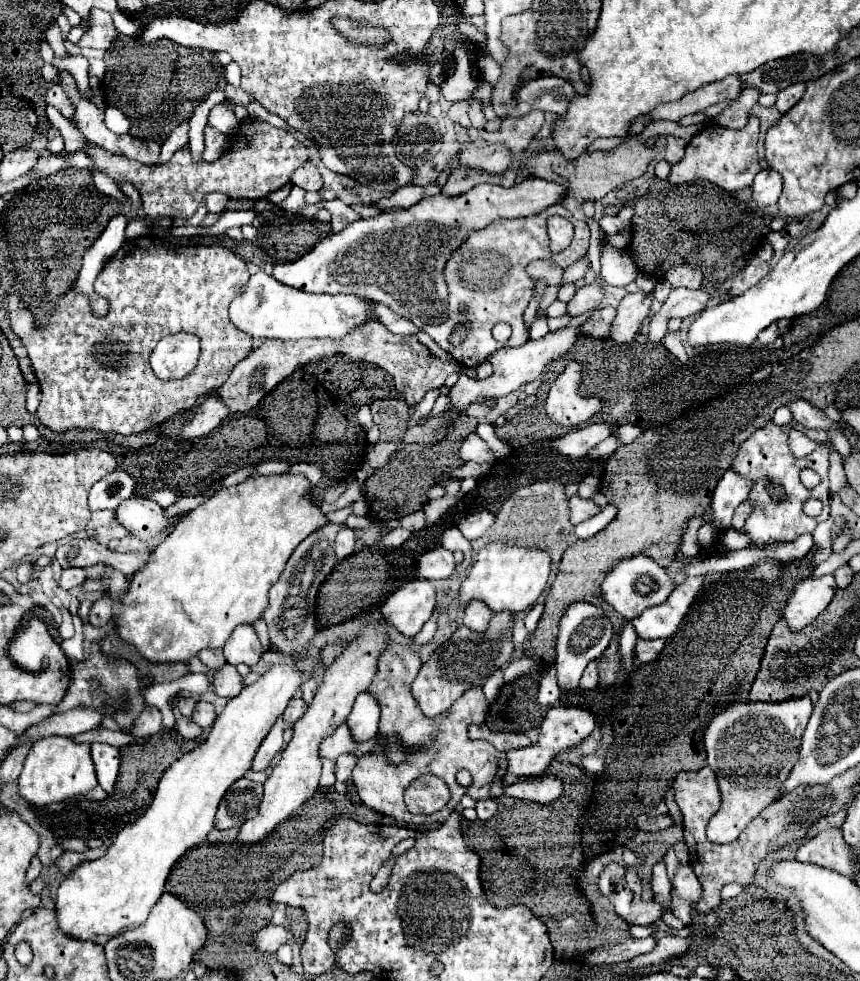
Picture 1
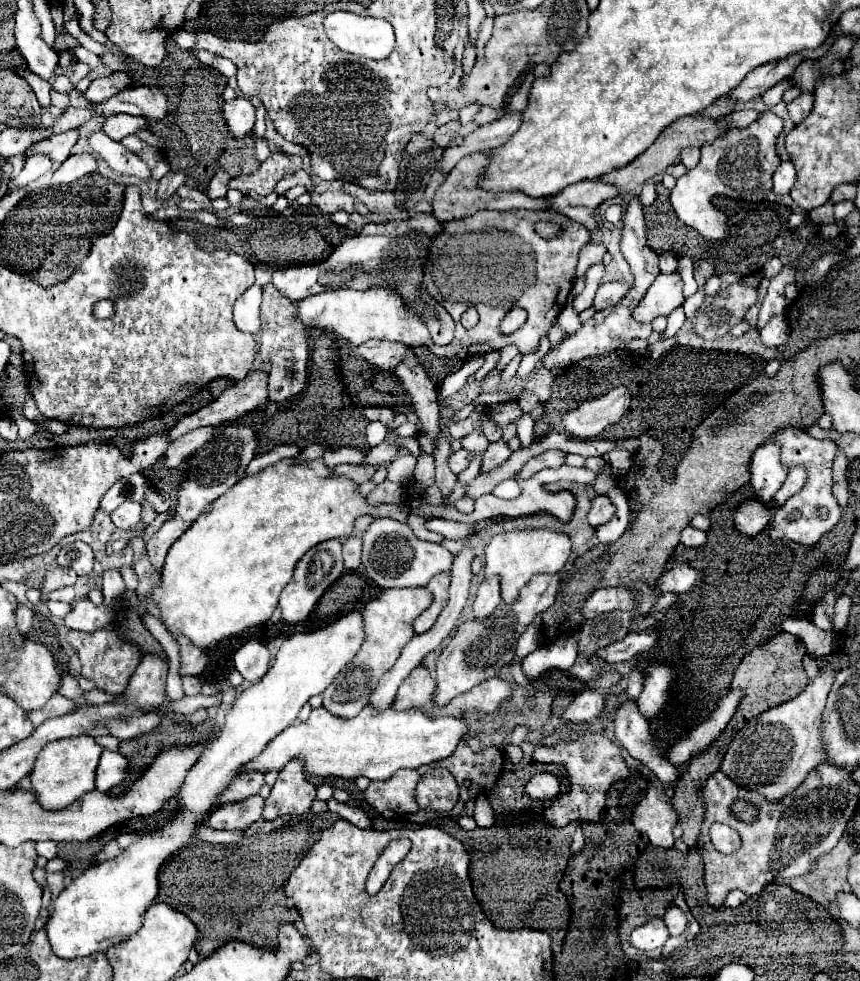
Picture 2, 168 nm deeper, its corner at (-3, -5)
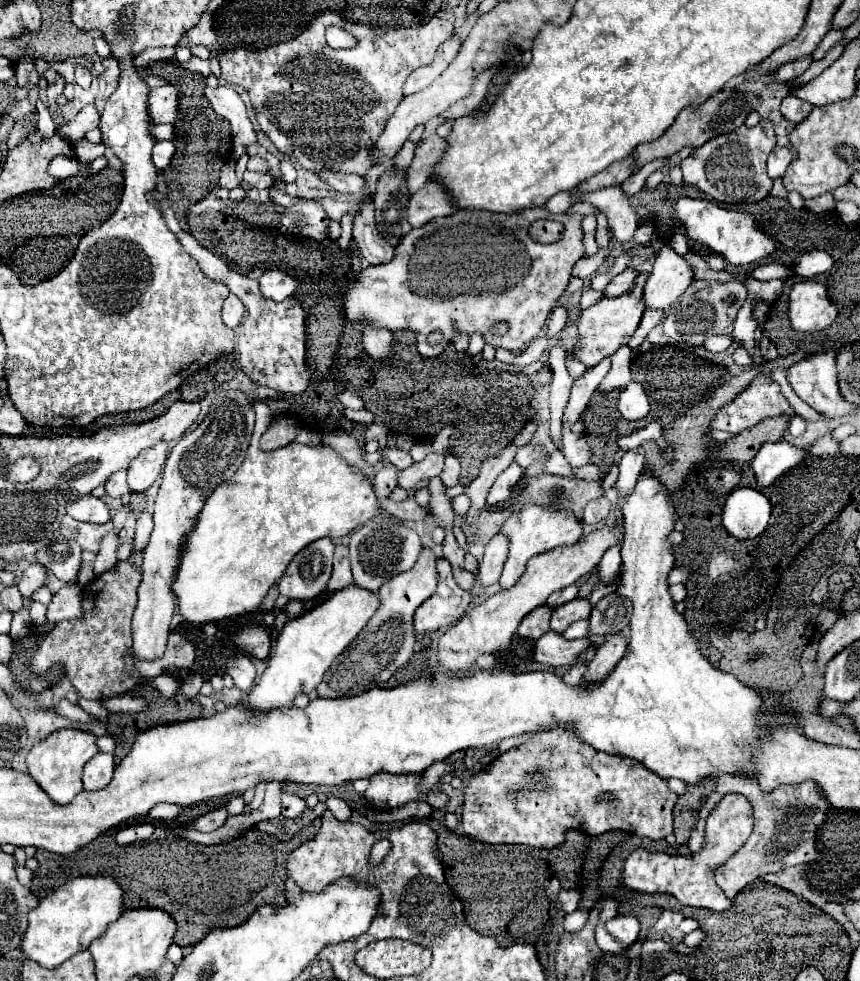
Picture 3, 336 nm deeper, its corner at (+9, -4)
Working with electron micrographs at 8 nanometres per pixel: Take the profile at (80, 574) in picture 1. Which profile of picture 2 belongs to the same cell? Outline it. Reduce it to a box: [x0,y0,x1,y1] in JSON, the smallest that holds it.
[40,567,78,593]

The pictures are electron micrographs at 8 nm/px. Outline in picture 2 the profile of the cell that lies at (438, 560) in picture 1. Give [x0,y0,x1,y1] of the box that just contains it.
[362,519,454,589]

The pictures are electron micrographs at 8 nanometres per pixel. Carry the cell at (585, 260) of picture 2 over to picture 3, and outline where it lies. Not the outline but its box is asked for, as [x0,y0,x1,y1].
[595,212,609,248]

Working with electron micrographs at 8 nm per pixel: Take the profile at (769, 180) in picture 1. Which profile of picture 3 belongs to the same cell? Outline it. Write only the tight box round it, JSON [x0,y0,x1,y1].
[768,146,794,180]

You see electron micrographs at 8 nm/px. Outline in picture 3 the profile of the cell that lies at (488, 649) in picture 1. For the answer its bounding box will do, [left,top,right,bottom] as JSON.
[438,526,624,674]

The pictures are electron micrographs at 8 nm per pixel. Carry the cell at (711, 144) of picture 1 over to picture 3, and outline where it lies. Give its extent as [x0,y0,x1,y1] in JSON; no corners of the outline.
[680,120,776,204]

